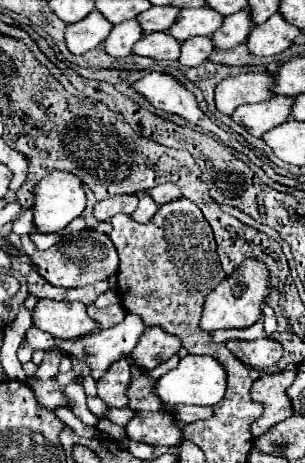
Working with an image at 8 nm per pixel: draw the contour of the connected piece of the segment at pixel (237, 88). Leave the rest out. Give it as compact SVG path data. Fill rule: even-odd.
M249 72L225 78L215 88L215 104L223 114L233 114L235 108L243 104L265 102L267 98L275 98L277 94L271 90L275 84L275 76L267 72Z

